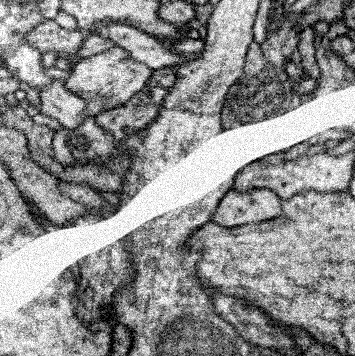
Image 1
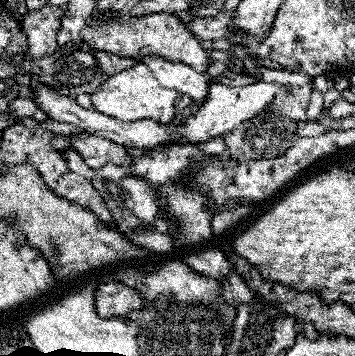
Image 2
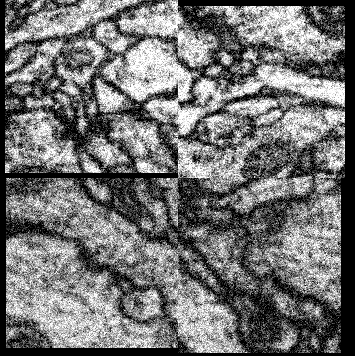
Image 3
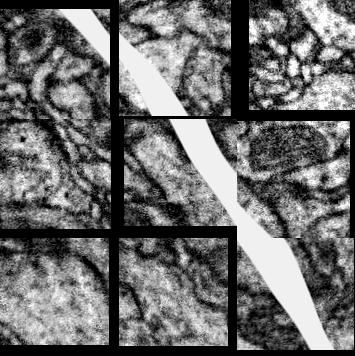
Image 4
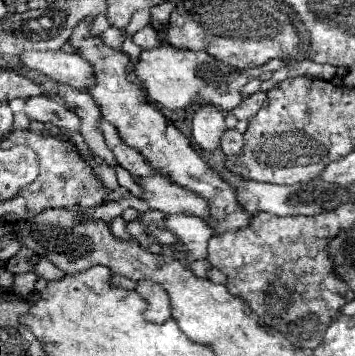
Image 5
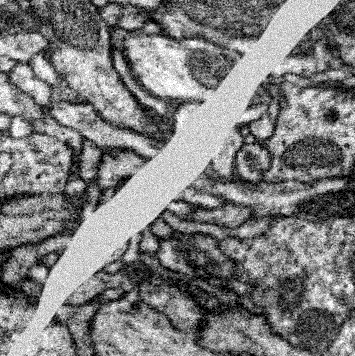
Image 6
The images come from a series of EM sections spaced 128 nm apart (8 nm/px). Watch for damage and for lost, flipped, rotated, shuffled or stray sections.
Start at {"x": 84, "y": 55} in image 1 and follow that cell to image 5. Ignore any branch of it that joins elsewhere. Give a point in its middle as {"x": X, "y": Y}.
{"x": 147, "y": 38}

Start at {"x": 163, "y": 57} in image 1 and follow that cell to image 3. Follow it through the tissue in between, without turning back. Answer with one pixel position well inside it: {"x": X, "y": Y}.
{"x": 180, "y": 80}

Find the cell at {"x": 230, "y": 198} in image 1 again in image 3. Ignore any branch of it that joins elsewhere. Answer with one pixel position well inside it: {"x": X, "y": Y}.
{"x": 294, "y": 183}

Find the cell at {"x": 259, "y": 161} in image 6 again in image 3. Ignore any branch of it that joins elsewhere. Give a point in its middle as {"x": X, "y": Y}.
{"x": 219, "y": 131}

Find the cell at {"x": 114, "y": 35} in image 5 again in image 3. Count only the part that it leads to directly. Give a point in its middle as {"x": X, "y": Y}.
{"x": 81, "y": 59}

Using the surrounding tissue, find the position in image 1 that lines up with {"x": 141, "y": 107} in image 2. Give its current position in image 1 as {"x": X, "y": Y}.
{"x": 125, "y": 76}

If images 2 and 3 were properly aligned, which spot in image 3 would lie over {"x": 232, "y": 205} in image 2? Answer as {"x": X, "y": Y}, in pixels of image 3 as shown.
{"x": 205, "y": 180}

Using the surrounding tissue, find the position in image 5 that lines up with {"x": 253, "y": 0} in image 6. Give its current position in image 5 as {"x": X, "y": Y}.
{"x": 264, "y": 8}

